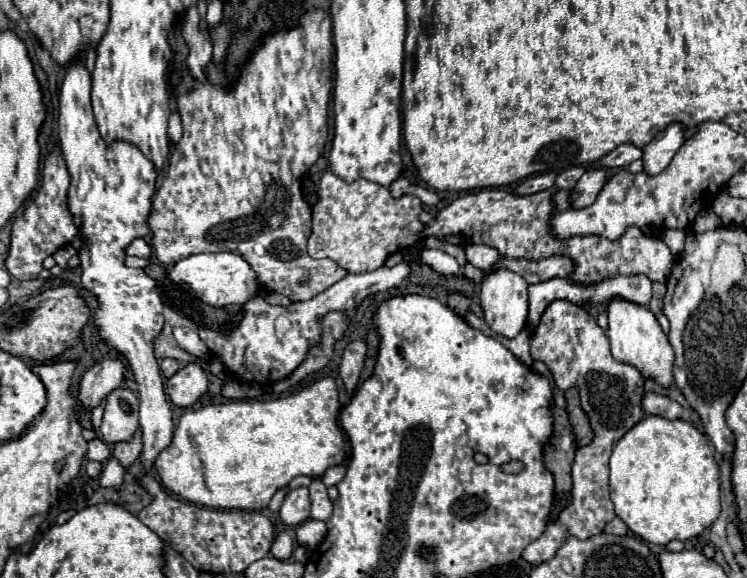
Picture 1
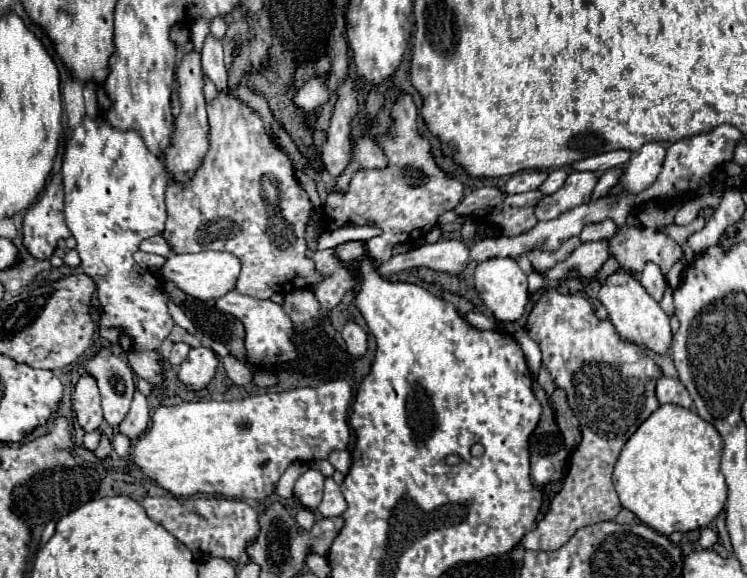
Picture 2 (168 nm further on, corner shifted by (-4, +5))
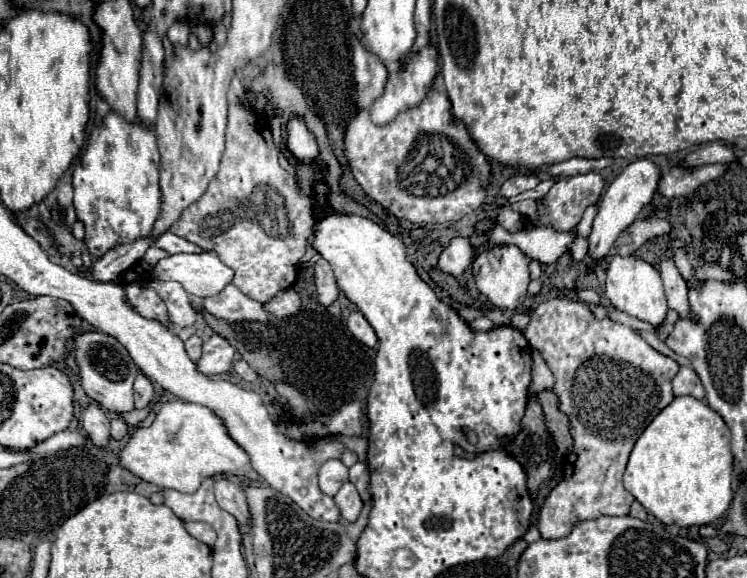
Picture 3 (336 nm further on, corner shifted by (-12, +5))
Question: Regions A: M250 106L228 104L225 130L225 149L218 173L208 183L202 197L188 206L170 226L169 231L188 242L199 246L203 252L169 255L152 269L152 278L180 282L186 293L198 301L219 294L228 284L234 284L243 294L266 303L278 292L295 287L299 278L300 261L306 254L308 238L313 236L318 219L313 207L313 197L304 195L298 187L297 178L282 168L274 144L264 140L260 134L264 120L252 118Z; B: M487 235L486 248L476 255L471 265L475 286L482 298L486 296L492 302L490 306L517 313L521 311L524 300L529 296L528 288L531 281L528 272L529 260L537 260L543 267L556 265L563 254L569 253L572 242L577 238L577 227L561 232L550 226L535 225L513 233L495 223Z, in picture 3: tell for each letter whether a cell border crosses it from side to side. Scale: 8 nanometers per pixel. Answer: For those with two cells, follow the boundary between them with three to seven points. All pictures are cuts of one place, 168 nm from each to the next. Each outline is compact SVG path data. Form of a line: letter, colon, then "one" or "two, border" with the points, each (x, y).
A: two, border (203, 251), (213, 250), (234, 270), (234, 277), (231, 283)
B: two, border (486, 247), (515, 245), (529, 259)

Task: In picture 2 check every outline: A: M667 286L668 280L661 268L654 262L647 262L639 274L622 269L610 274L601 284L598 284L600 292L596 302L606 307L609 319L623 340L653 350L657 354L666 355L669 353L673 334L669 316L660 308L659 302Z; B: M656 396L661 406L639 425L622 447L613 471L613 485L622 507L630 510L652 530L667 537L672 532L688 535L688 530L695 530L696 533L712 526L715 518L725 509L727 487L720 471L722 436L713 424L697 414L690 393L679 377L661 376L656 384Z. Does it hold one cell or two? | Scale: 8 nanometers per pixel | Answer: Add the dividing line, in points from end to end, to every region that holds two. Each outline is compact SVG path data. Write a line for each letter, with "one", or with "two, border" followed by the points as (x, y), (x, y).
A: two, border (638, 274), (638, 281), (658, 303)
B: two, border (661, 405), (663, 403), (675, 403), (693, 408)

